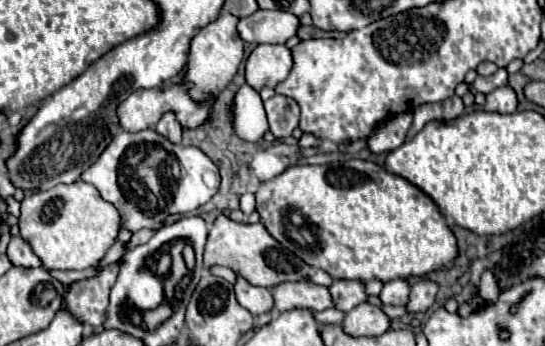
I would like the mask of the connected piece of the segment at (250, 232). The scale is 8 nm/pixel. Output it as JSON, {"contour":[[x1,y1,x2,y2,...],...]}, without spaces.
{"contour":[[218,216,208,232,204,266,210,268,214,264,228,266,234,272,242,274,254,286,264,286,264,288,274,288,274,284,284,284,284,282,294,282,294,280,306,280,312,274,312,266,308,266,294,252,288,252,286,248,282,248,282,244,274,240,260,222,238,224,226,216]]}

